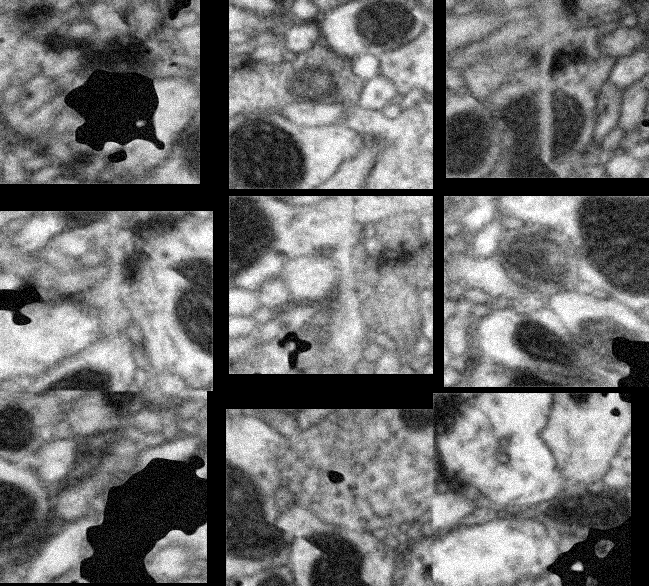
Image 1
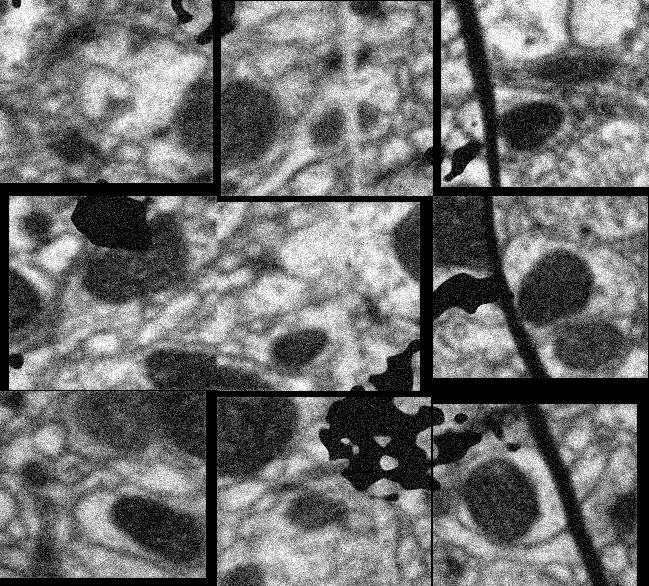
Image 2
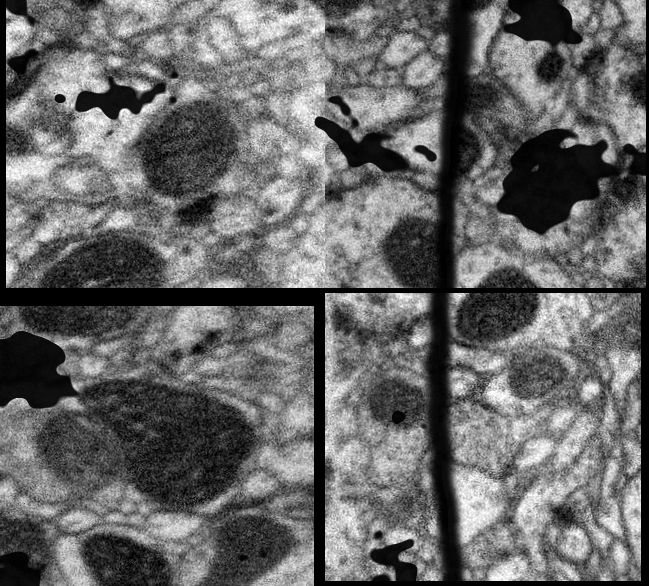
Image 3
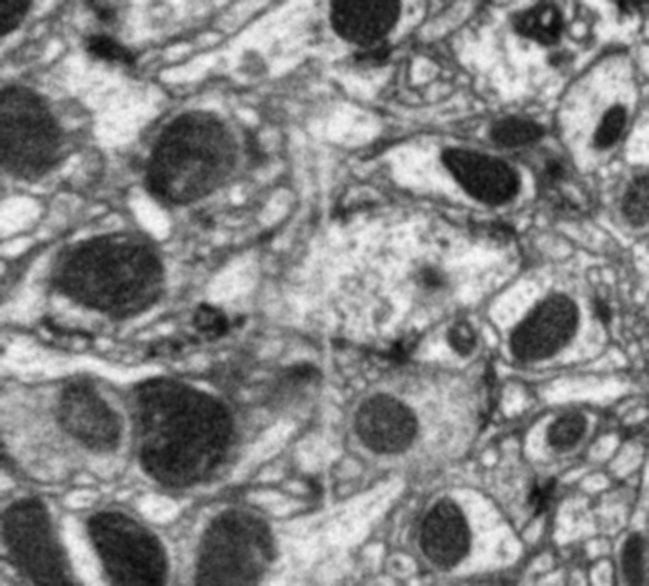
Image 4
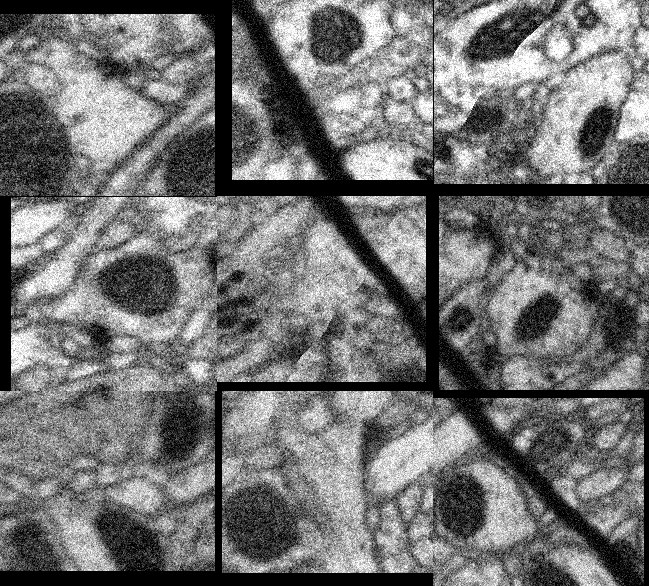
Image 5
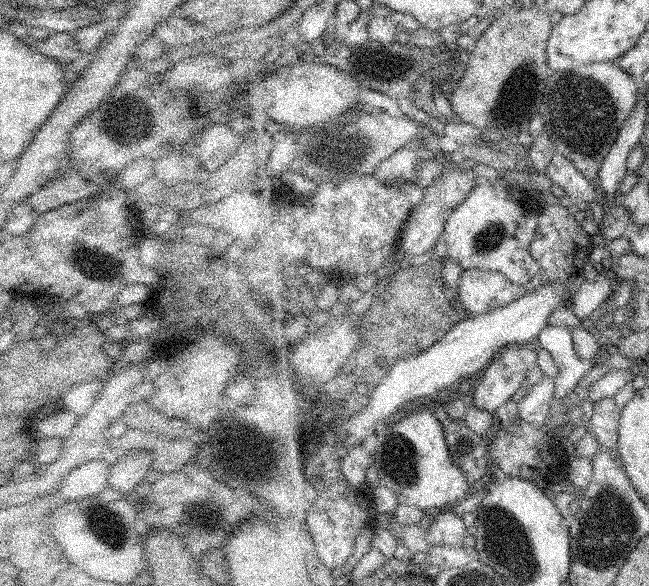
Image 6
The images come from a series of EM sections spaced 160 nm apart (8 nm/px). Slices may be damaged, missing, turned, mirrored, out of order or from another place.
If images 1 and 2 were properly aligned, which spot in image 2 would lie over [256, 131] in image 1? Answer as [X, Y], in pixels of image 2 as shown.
[496, 481]

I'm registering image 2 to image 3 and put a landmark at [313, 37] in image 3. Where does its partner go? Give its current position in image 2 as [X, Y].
[354, 16]

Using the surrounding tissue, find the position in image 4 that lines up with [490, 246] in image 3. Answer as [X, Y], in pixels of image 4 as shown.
[538, 281]

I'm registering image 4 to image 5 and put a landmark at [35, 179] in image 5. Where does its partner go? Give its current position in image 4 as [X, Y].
[31, 163]

